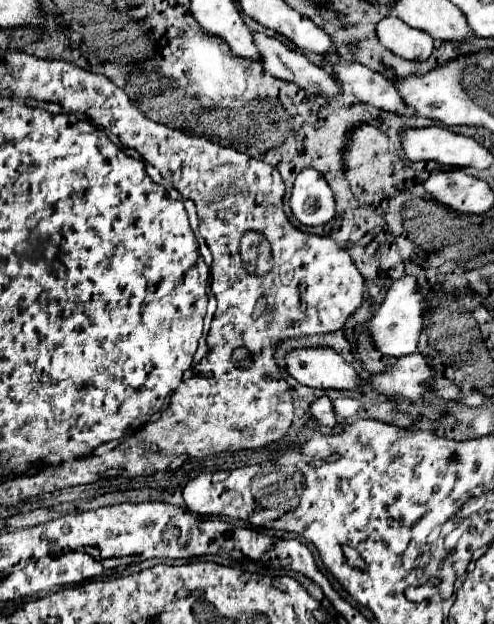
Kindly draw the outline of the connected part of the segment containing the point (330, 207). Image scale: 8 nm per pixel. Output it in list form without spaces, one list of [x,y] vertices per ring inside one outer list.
[[[302,169],[294,181],[290,197],[292,215],[302,225],[324,225],[334,215],[334,197],[322,173],[316,169]]]

